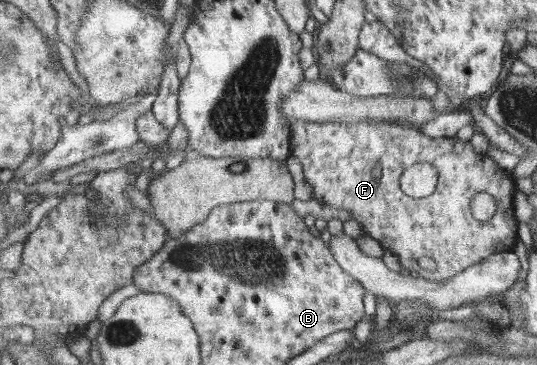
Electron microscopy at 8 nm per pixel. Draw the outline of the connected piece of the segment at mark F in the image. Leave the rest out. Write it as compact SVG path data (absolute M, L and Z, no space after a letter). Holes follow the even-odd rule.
M297 120L292 124L292 140L291 140L291 150L293 150L292 155L296 156L302 166L304 167L304 174L306 180L313 186L315 197L317 200L323 204L328 204L336 209L345 209L353 214L352 219L361 223L364 229L365 235L371 235L377 240L380 240L385 248L391 250L393 254L399 256L401 264L406 266L408 269L413 269L419 272L421 277L425 277L434 281L446 282L449 279L455 277L461 272L465 272L469 267L475 266L475 264L485 261L485 259L497 255L498 253L513 252L513 248L517 246L519 242L519 222L520 218L517 214L516 209L516 194L517 182L513 179L511 171L504 169L502 165L498 163L489 154L477 153L475 148L469 142L462 142L457 137L454 138L432 138L431 136L425 135L421 128L417 126L409 126L396 123L383 123L383 124L341 124L337 121L313 124L309 121L309 132L307 132L307 120ZM428 161L432 163L439 170L439 183L436 191L427 198L413 198L409 194L404 194L401 190L401 174L407 167L413 166L418 162ZM487 192L488 194L493 194L497 198L499 209L497 214L491 218L491 220L477 220L475 214L472 211L472 199L477 194L482 194ZM423 256L428 256L433 258L437 264L436 271L426 271L419 266L419 258Z

